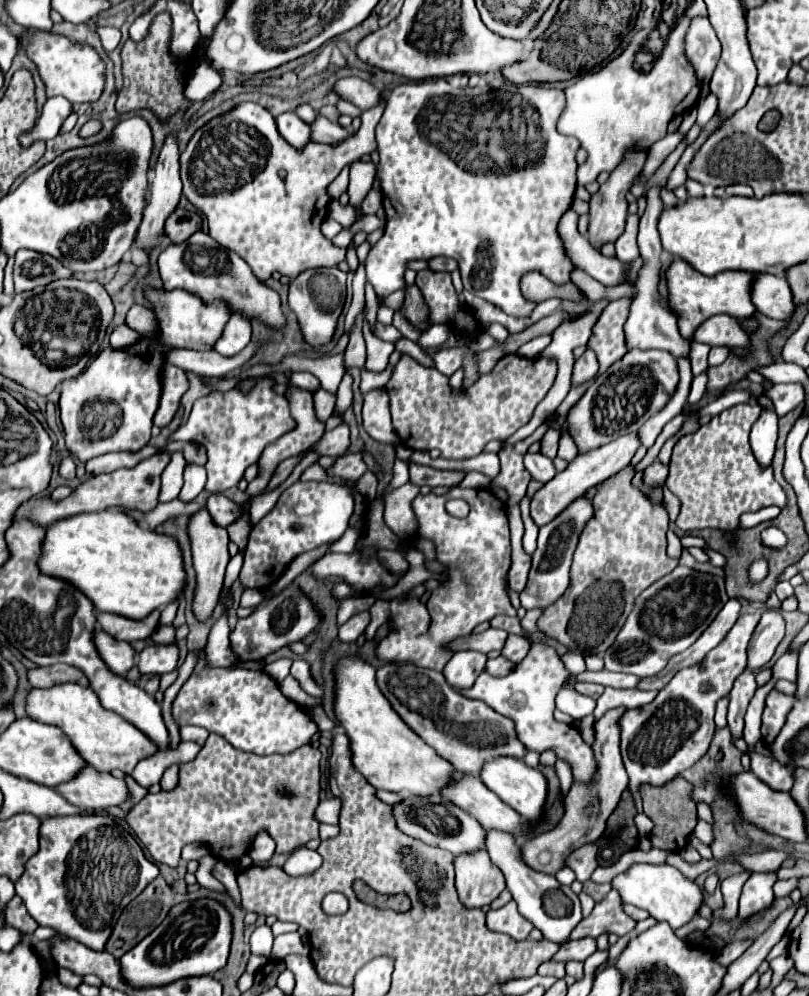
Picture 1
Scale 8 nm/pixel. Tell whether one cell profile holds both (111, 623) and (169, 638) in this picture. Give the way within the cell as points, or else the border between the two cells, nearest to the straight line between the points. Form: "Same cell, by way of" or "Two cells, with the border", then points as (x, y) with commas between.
Two cells, with the border (151, 637), (155, 633), (155, 630), (158, 628), (159, 625)

